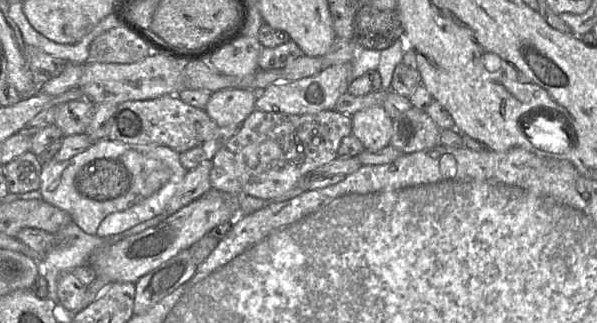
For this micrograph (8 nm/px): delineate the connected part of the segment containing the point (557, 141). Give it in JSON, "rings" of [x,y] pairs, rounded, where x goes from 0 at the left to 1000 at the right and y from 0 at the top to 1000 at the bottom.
{"rings":[[[888,356],[881,368],[883,427],[898,458],[921,474],[945,474],[953,461],[953,421],[943,402],[941,375],[930,359],[920,356]]]}

